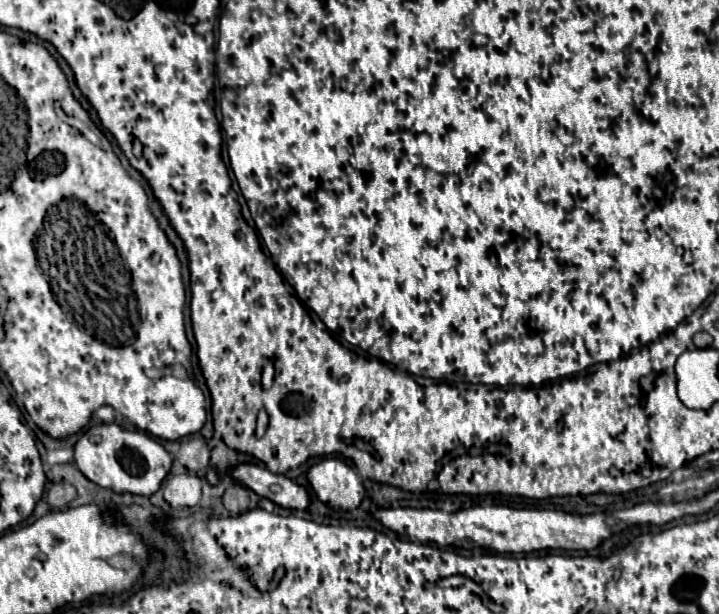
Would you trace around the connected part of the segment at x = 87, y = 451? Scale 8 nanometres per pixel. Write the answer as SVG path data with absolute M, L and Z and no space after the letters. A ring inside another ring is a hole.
M116 423L88 429L74 447L74 459L76 467L90 481L116 493L134 493L134 495L156 493L172 467L170 453L154 437L142 431L124 431Z

